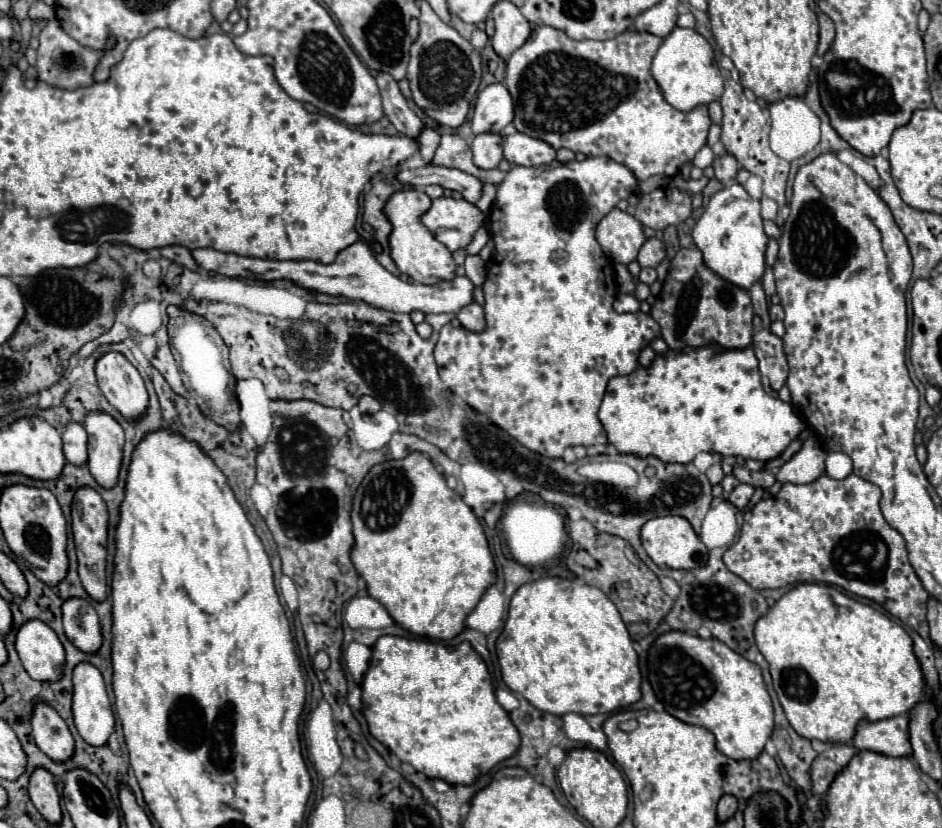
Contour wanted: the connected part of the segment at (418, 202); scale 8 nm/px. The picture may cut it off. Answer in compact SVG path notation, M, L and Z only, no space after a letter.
M421 189L397 191L387 199L387 205L383 207L383 213L391 223L391 237L389 237L391 259L395 261L401 273L409 275L415 283L425 283L425 285L449 281L455 277L453 253L435 237L431 237L431 231L421 223L421 217L423 213L427 213L429 207L431 207L431 199Z

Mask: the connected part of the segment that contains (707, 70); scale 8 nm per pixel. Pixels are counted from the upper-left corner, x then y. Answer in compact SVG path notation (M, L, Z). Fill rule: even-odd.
M675 27L661 43L653 57L651 75L659 83L665 101L679 111L691 111L697 105L707 105L723 95L723 75L715 63L713 47L695 29Z

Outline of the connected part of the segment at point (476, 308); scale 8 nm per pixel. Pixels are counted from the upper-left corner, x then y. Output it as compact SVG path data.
M471 301L471 305L465 305L463 309L459 309L457 319L461 321L461 325L469 331L483 331L485 327L485 317L483 317L483 307L477 301Z

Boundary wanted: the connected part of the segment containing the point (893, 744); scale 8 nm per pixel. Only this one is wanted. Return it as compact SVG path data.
M897 715L881 721L859 721L851 745L857 749L877 751L889 757L907 757L911 753L909 743L909 717Z

